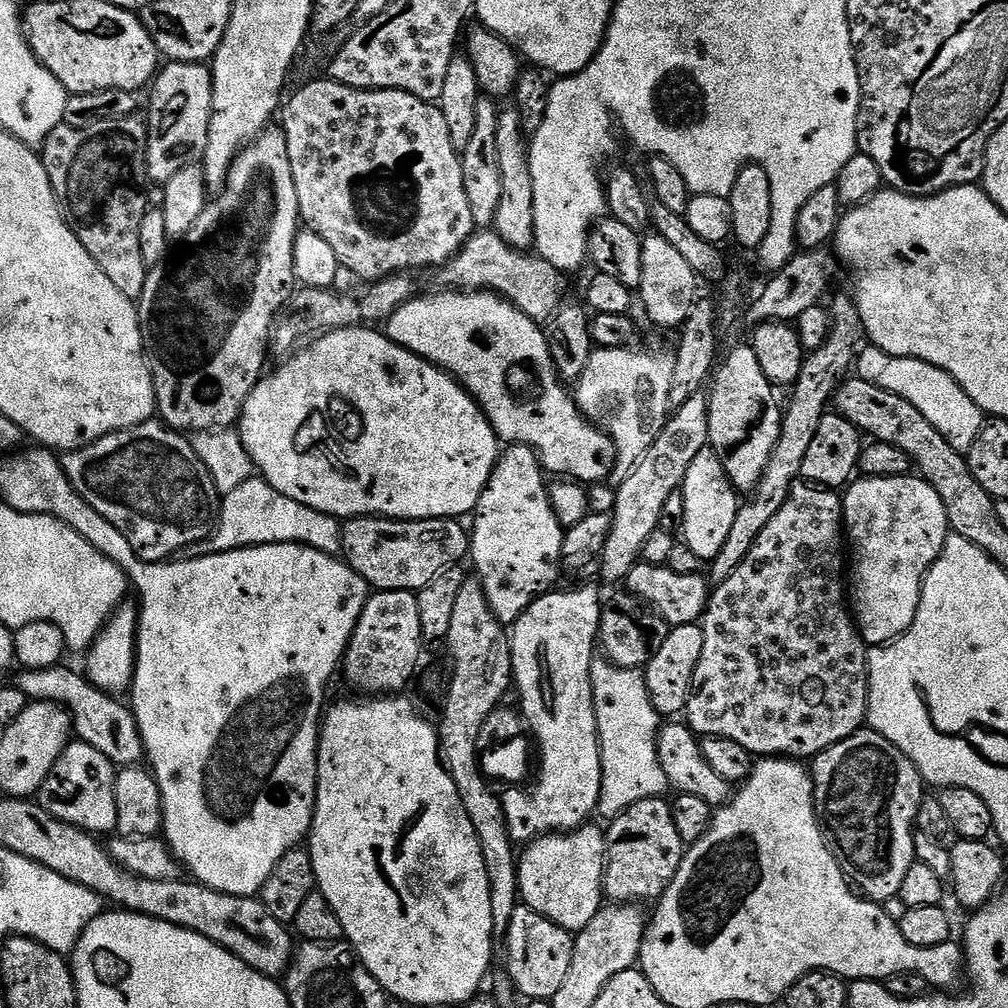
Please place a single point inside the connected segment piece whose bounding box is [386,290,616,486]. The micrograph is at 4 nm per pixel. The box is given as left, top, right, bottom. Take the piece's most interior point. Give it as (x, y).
(500, 356)

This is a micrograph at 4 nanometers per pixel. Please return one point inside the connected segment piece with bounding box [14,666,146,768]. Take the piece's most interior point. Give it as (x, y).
(99, 719)

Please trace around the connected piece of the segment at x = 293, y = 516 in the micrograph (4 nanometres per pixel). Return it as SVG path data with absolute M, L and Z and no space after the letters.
M251 478L221 499L220 515L215 532L200 543L191 544L171 556L171 561L186 562L214 553L233 552L243 548L257 548L267 544L301 544L314 550L322 550L322 554L339 557L343 553L343 523L330 514L322 514L322 510L314 510L314 506L302 506L302 502L294 502L294 498L286 498L286 494L278 494L270 482L263 478Z

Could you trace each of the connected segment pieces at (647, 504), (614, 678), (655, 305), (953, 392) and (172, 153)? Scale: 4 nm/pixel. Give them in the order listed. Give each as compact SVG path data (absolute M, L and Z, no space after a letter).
M700 393L673 411L650 450L627 479L619 483L612 513L612 528L600 565L601 578L610 584L623 583L628 578L630 570L640 562L647 538L660 525L662 508L667 498L683 485L690 463L694 462L700 450L709 445L708 440L708 397Z
M607 658L592 661L592 693L596 707L598 738L600 739L600 765L602 790L599 815L611 822L617 816L646 798L663 797L670 785L658 758L656 739L662 727L662 717L654 710L646 690L643 671L619 668Z
M648 234L642 240L642 282L638 289L638 300L644 303L644 312L660 328L679 329L686 322L690 310L698 299L696 284L698 277L690 270L690 262L666 242L666 238Z
M865 347L856 357L854 372L859 379L870 382L890 394L898 394L898 398L906 398L910 406L922 413L922 418L938 430L954 446L954 450L967 454L974 446L978 434L986 423L986 413L958 386L958 382L946 370L938 366L930 366L930 362L922 362L905 356L891 356L880 348Z
M168 62L159 69L154 83L151 85L152 97L148 100L148 147L144 149L146 154L146 166L148 167L148 179L154 185L163 186L174 174L197 163L203 157L207 144L207 131L210 130L211 96L212 96L212 70L207 63L181 64Z

